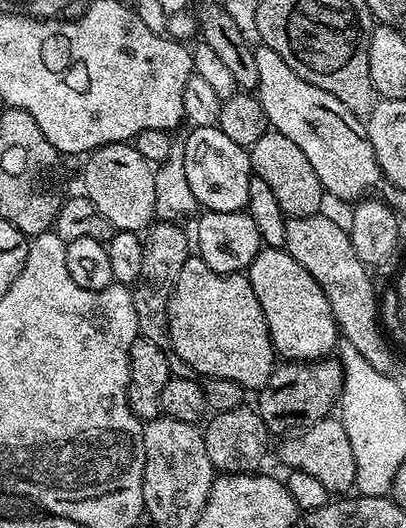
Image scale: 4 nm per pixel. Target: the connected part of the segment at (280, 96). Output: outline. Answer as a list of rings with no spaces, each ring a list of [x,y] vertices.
[[[261,45],[254,50],[254,55],[259,73],[255,96],[266,114],[268,126],[303,149],[326,192],[357,201],[368,196],[372,187],[383,183],[381,167],[371,149],[371,141],[365,135],[365,124],[343,105],[343,101],[335,101],[331,93],[319,89],[319,85],[311,85],[311,81],[303,81],[275,49]]]

